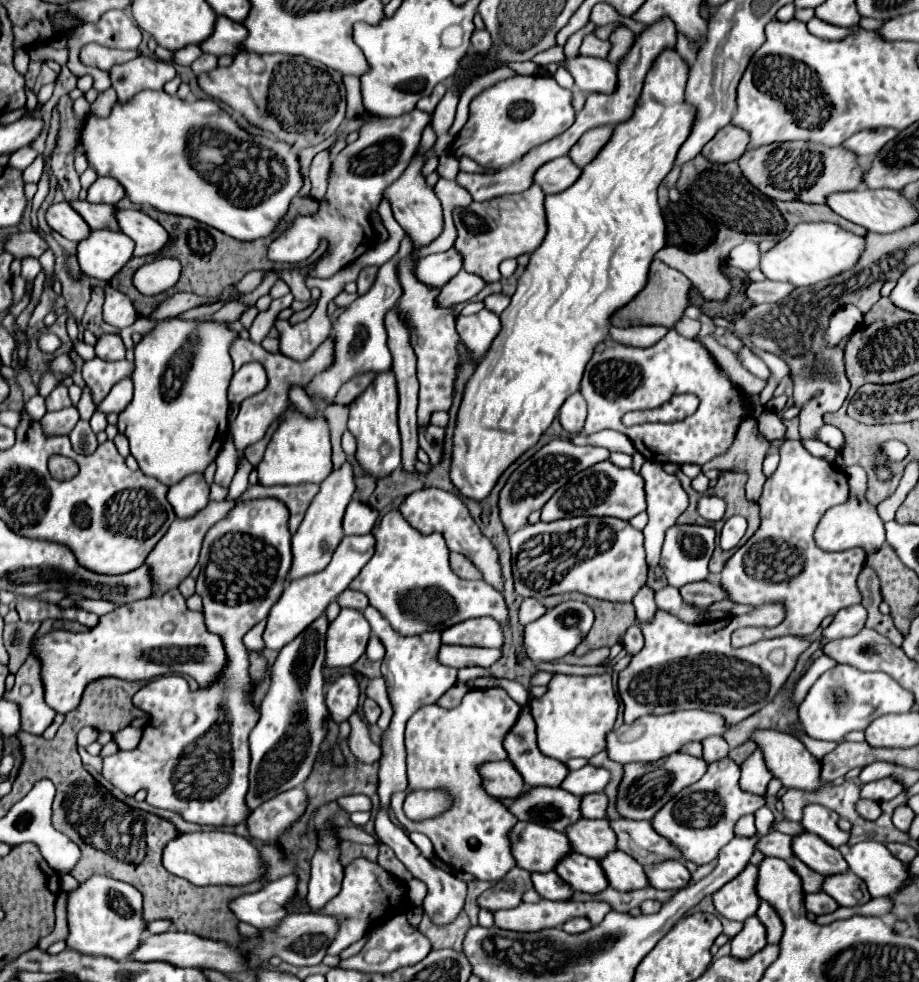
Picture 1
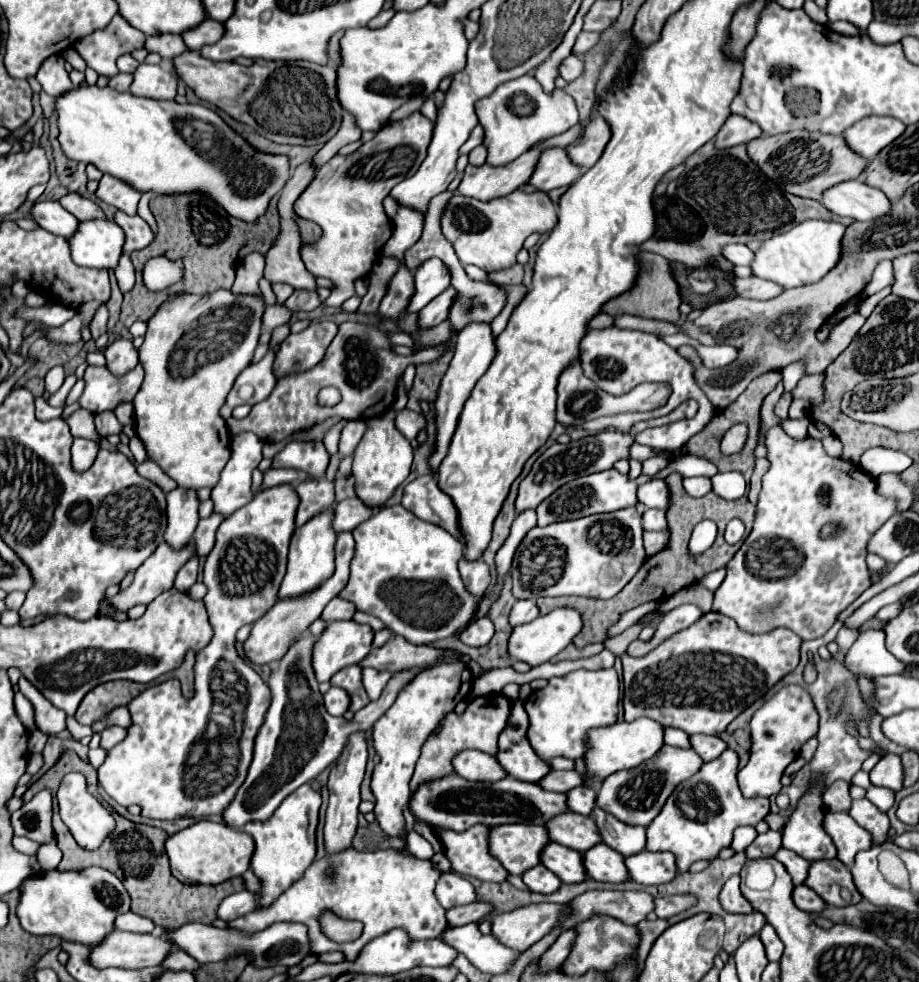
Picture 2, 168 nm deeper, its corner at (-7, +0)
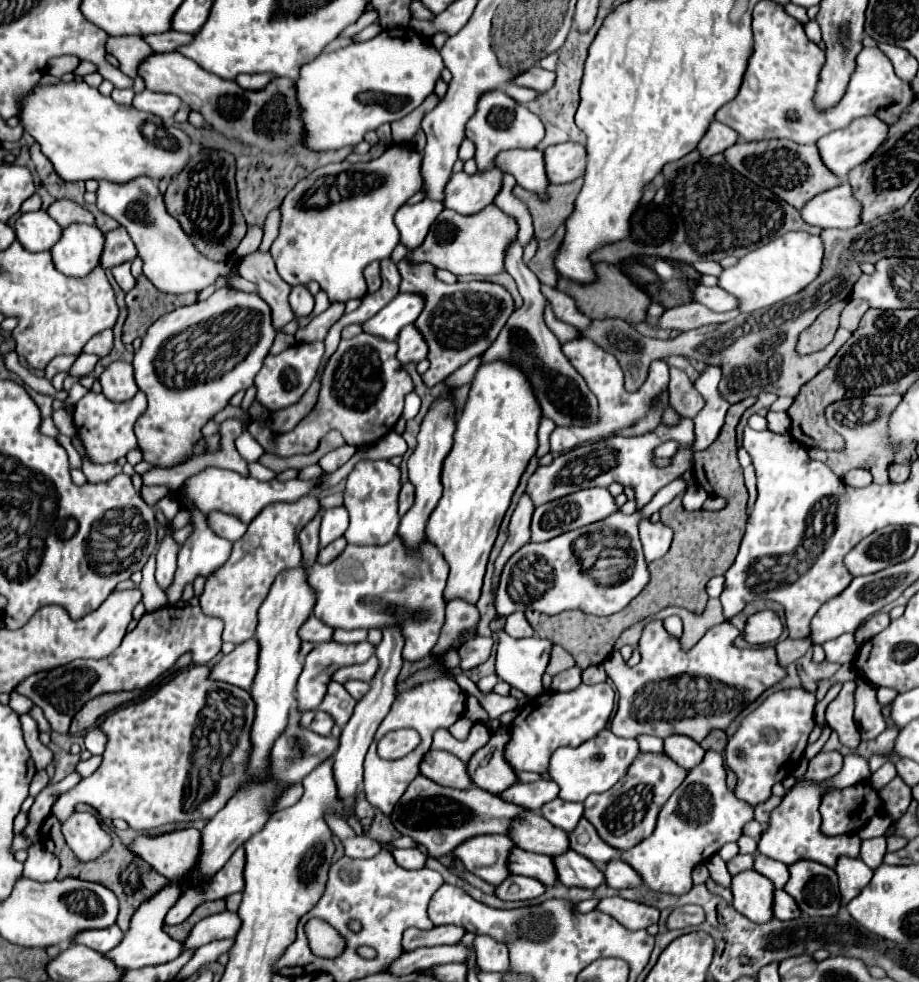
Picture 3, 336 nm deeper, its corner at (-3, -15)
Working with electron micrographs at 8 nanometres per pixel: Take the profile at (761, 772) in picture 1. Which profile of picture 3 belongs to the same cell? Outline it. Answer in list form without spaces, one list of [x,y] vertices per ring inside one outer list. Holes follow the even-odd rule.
[[[801,687],[783,689],[771,693],[753,713],[749,713],[729,737],[725,747],[725,765],[737,775],[735,795],[749,805],[759,805],[769,799],[771,787],[777,781],[783,781],[779,773],[787,773],[789,765],[795,765],[801,757],[797,747],[805,747],[811,729],[815,727],[813,719],[815,693]],[[735,749],[743,751],[743,757],[735,757]]]

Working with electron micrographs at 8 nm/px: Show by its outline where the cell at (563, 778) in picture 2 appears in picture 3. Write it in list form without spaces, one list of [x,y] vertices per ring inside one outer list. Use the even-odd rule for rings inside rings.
[[[539,779],[535,783],[515,783],[503,793],[499,793],[501,799],[515,803],[525,809],[541,809],[543,803],[549,803],[551,799],[557,797],[557,787],[551,783],[551,779]]]

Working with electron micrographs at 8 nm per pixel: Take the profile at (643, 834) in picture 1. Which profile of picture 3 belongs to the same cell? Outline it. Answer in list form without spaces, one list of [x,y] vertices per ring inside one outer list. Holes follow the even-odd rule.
[[[581,819],[575,831],[569,833],[569,847],[587,857],[595,867],[603,867],[607,859],[615,859],[621,855],[613,847],[607,847],[603,839],[599,839],[597,831],[591,827],[591,823],[587,823],[587,819]]]

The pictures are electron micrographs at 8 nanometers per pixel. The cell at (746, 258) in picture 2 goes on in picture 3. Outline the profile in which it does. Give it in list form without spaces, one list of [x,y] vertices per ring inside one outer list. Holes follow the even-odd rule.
[[[697,261],[697,263],[691,263],[691,267],[705,275],[719,275],[719,271],[723,271],[721,265],[715,261]]]

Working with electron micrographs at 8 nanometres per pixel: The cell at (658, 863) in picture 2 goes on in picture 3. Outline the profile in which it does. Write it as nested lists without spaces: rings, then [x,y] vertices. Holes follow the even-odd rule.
[[[613,859],[605,865],[603,869],[603,875],[605,875],[605,883],[609,887],[639,887],[641,885],[641,879],[637,875],[637,871],[633,867],[629,867],[627,863],[623,863],[621,859]]]

